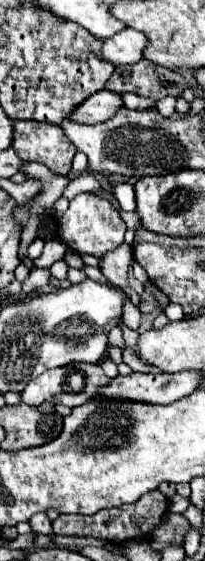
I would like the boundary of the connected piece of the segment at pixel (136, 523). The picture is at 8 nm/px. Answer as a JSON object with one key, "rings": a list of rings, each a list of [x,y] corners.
{"rings":[[[153,489],[147,495],[143,495],[139,501],[117,507],[117,509],[103,509],[95,515],[83,517],[83,515],[59,515],[53,521],[53,531],[57,535],[75,535],[75,537],[97,537],[97,539],[105,539],[105,541],[113,541],[113,543],[123,543],[127,539],[133,537],[147,537],[161,521],[163,513],[169,507],[169,499]]]}

